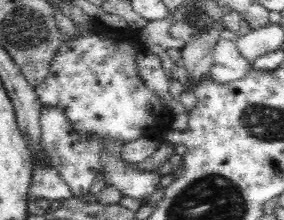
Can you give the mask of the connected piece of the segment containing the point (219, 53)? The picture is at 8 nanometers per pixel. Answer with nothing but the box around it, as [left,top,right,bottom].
[210,34,249,85]

